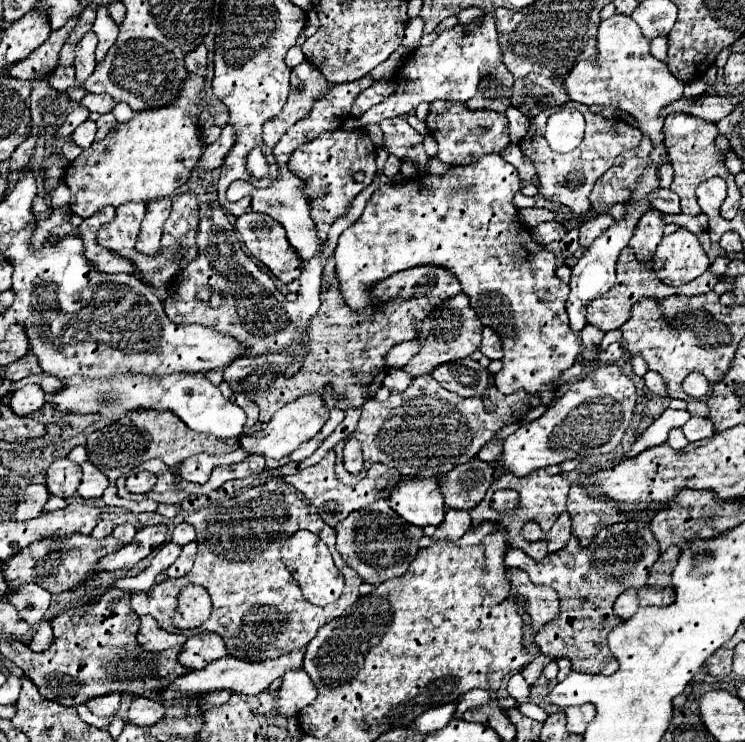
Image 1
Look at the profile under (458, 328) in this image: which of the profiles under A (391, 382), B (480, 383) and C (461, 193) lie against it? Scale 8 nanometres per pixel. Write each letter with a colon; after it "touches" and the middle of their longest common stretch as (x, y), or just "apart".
A: touches (408, 372)
B: touches (448, 362)
C: touches (472, 308)

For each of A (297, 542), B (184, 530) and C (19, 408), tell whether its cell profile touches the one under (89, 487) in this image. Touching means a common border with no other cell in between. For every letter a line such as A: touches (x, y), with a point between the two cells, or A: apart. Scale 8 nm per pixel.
A: apart
B: apart
C: apart

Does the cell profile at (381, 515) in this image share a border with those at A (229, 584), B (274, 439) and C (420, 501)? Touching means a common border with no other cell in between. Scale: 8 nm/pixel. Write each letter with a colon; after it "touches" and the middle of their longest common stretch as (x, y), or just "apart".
A: touches (344, 558)
B: apart
C: touches (402, 516)

